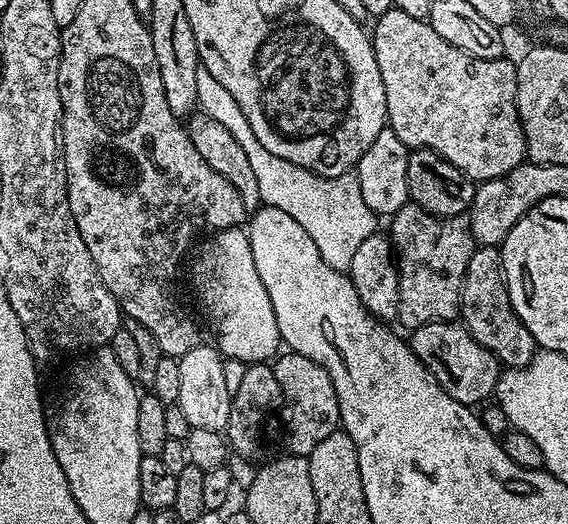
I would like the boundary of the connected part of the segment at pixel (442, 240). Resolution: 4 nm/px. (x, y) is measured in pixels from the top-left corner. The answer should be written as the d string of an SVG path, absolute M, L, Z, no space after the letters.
M410 203L399 207L391 221L401 300L397 321L412 331L427 323L454 320L461 312L461 288L475 248L468 216L436 217Z

